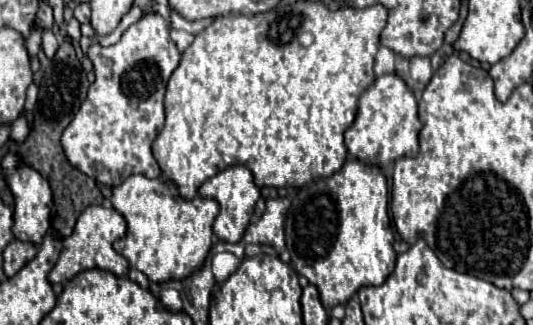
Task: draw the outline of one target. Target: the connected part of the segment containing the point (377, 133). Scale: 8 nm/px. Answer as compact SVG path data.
M385 74L379 76L373 86L369 86L359 98L357 116L353 124L345 130L345 146L349 154L359 162L383 170L393 160L399 160L403 156L417 156L419 130L421 122L417 116L415 96L397 74Z

